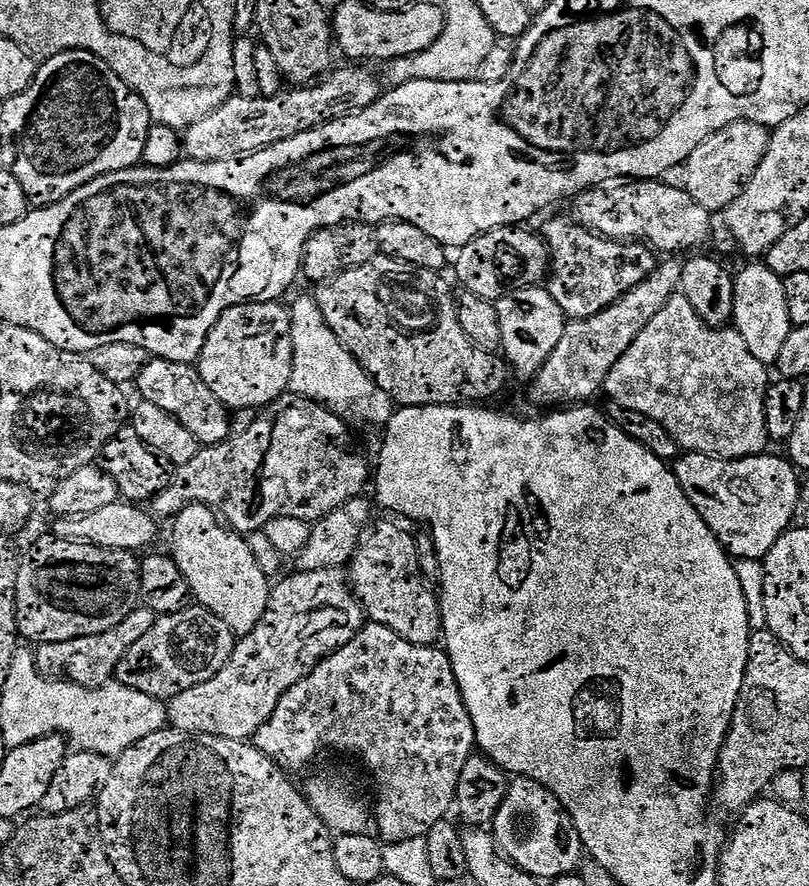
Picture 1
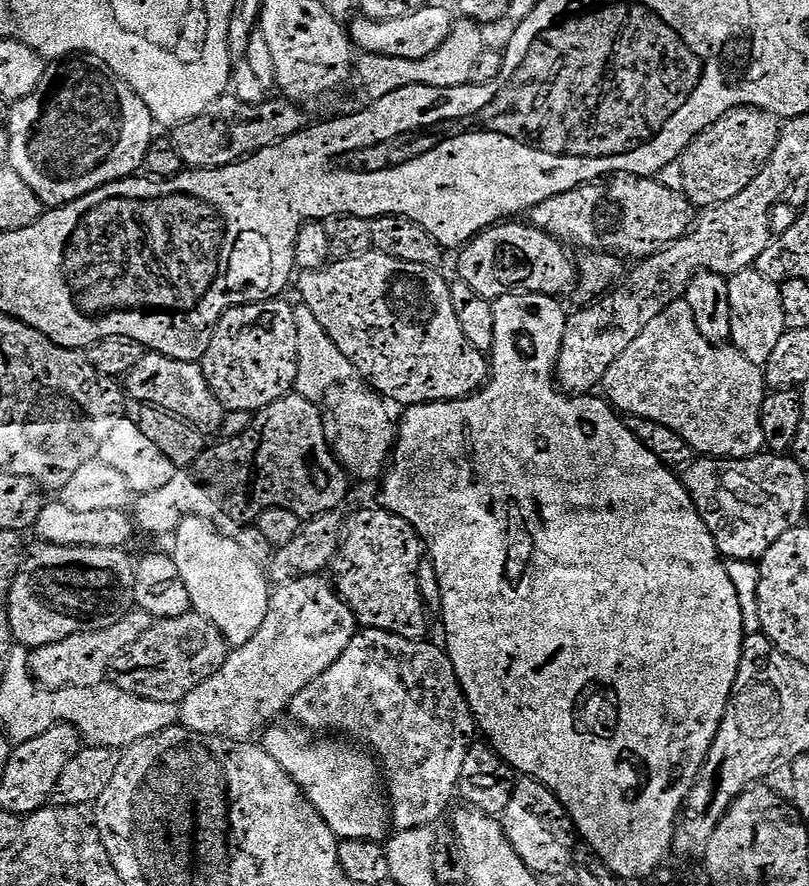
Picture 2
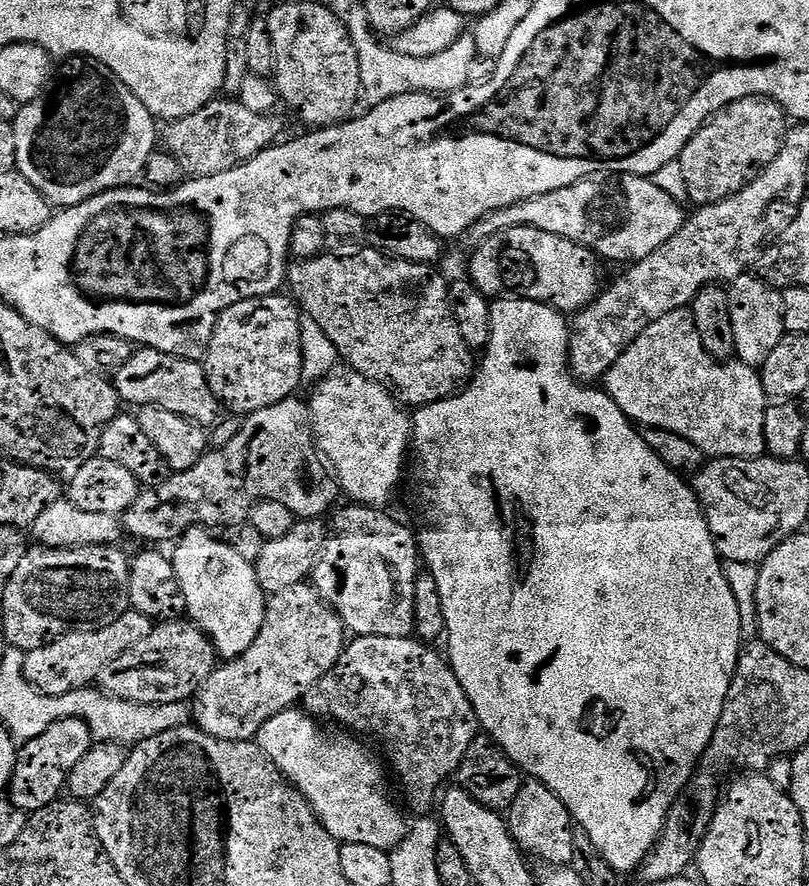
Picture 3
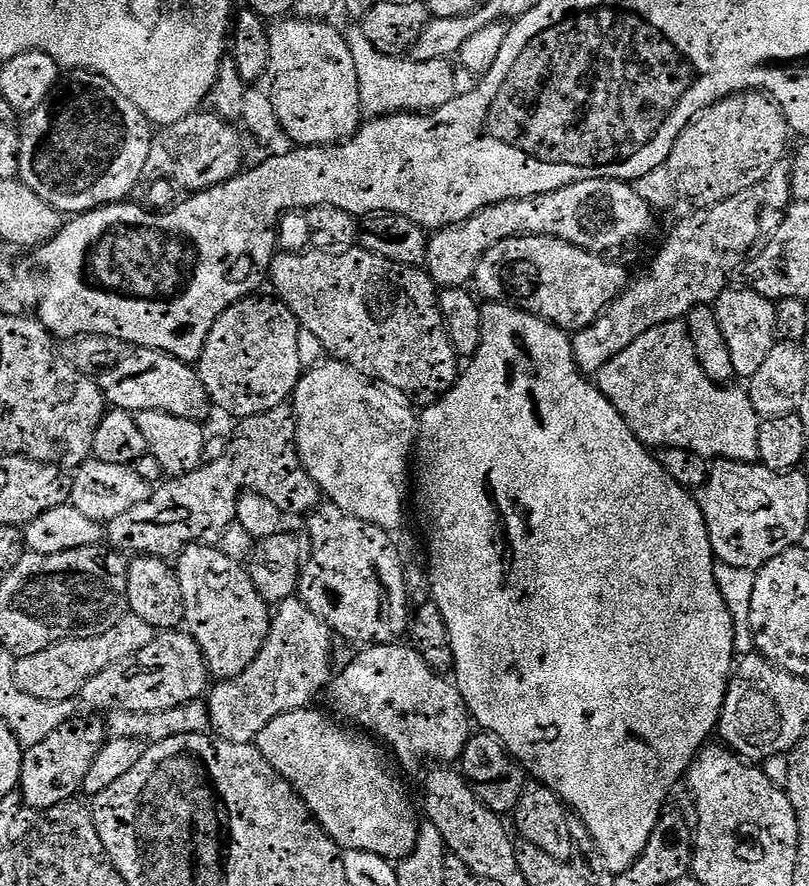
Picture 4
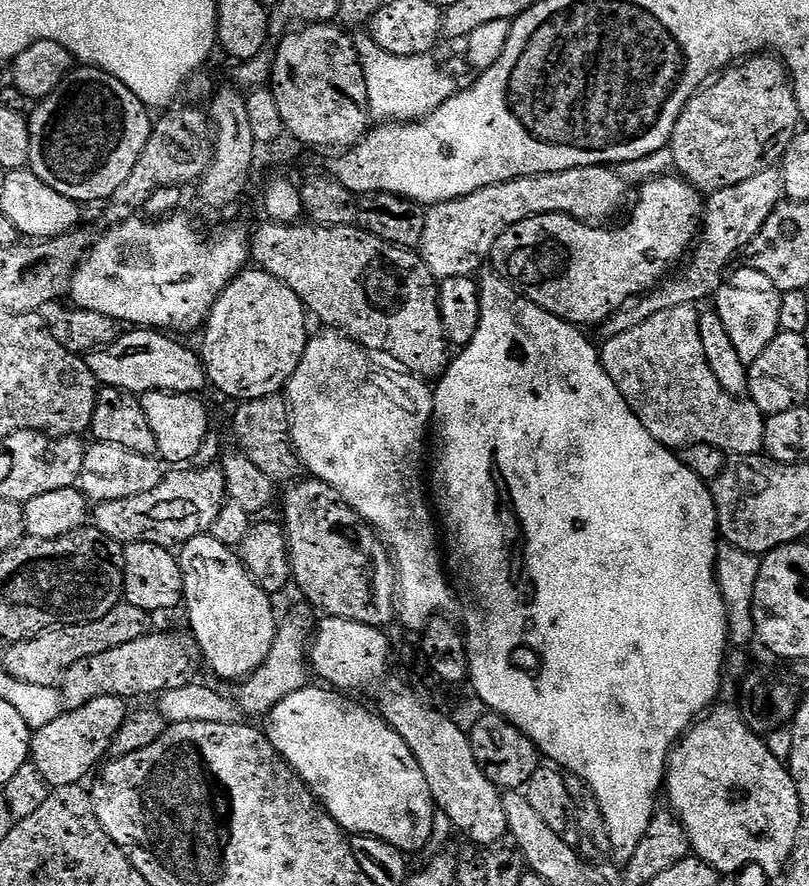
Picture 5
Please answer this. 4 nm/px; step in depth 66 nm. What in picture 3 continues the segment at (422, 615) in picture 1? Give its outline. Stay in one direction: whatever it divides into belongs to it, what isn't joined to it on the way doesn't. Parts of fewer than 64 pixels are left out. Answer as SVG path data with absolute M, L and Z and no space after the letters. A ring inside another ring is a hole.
M348 506L331 517L331 532L320 551L320 559L310 577L317 592L340 616L345 629L353 637L411 637L415 633L415 582L418 573L418 536L380 508Z

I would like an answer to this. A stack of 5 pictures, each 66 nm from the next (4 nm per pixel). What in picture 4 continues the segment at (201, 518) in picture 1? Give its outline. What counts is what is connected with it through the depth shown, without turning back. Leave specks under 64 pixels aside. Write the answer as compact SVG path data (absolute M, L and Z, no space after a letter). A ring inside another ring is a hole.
M195 543L184 548L178 562L186 631L204 651L209 673L217 681L229 680L246 670L262 650L264 639L272 629L269 605L258 594L247 567L215 547Z

